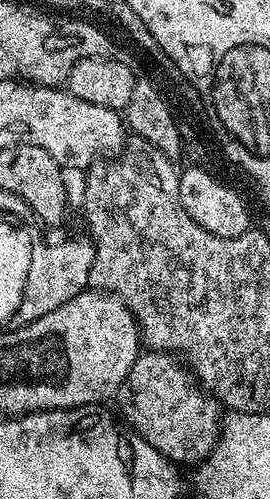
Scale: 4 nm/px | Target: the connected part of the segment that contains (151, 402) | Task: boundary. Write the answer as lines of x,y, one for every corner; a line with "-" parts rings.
152,350
142,351
125,378
124,392
126,422
137,431
140,439
146,440
162,456
173,462
199,462
213,450
219,434
218,409
171,356

